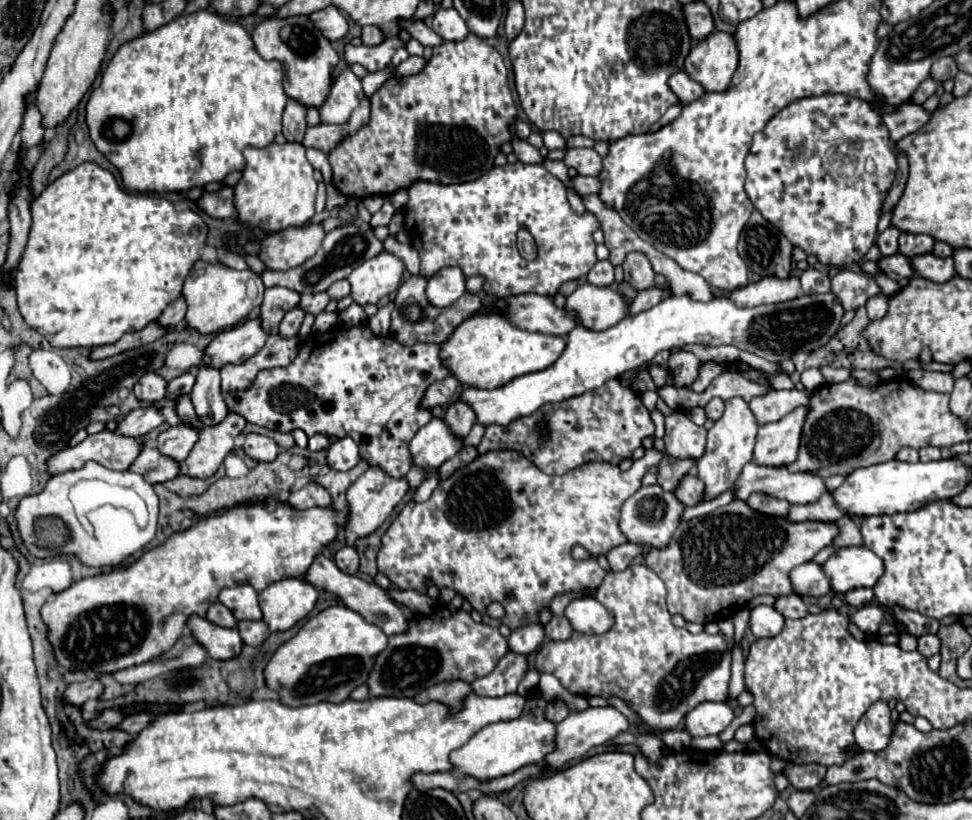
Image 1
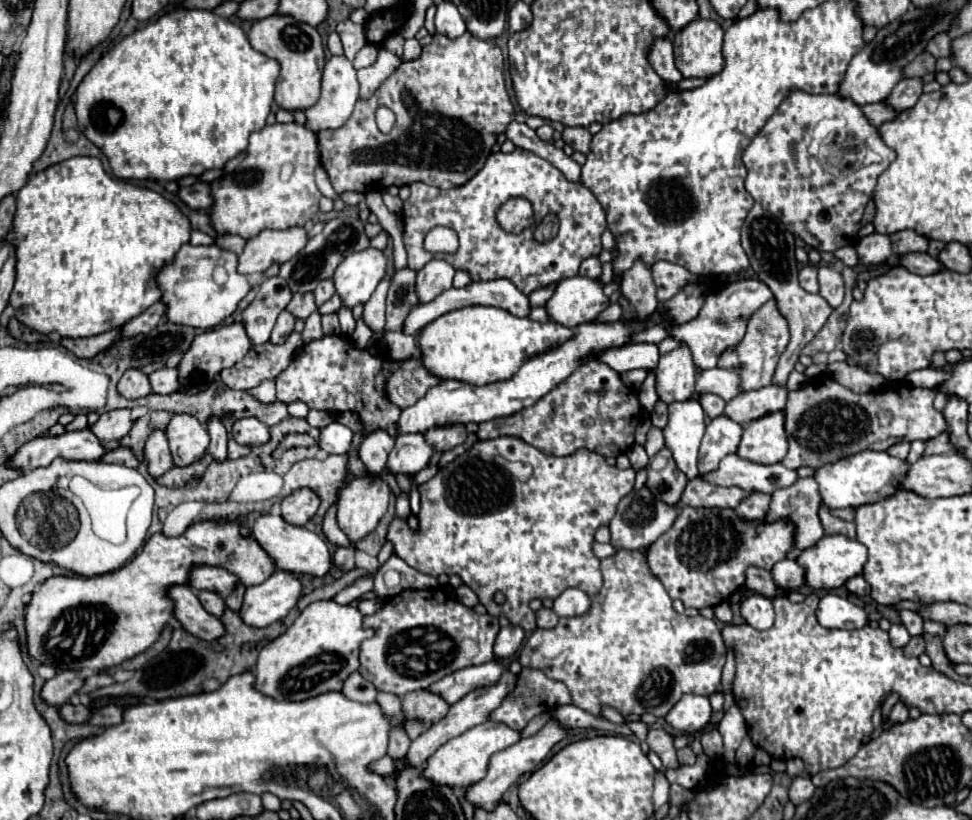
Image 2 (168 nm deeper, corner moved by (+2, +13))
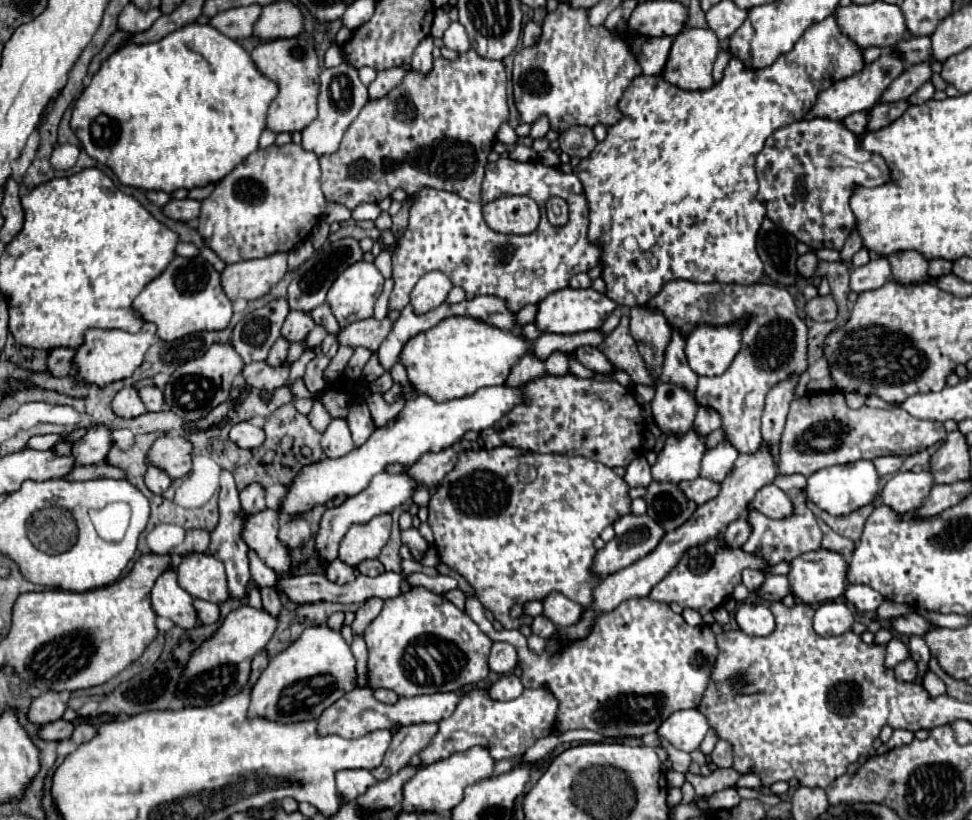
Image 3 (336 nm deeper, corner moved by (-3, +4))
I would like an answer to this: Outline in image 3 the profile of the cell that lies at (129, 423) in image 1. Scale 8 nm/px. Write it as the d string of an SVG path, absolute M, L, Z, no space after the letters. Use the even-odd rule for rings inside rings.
M106 426L90 428L80 440L72 444L72 456L76 456L76 466L102 464L110 446L110 430Z

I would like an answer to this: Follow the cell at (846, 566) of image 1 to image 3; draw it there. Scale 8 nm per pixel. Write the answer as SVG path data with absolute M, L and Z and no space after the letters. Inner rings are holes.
M814 550L814 552L806 552L796 556L796 560L790 562L790 570L788 570L788 582L792 588L792 594L796 598L800 598L804 604L822 604L828 600L836 600L844 594L846 588L846 572L848 572L848 564L846 560L830 550Z

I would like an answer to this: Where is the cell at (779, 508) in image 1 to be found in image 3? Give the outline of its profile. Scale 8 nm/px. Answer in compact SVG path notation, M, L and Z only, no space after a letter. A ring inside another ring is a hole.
M744 518L734 520L722 534L722 540L728 540L728 544L732 544L732 548L740 548L750 536L750 524Z

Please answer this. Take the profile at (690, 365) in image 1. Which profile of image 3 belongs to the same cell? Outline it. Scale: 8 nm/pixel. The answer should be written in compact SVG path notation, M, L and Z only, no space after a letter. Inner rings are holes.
M666 382L656 384L652 414L662 434L676 436L676 432L688 432L688 428L692 428L696 410L698 404L688 390Z

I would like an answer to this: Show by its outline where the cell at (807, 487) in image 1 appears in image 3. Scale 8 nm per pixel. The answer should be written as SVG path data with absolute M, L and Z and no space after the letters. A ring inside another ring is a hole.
M696 478L696 480L684 480L684 484L680 484L680 490L684 492L684 496L688 496L688 500L694 500L696 504L704 504L716 498L720 484L708 478Z

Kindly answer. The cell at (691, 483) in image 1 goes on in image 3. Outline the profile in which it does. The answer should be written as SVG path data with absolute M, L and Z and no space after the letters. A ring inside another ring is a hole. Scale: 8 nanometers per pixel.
M766 484L764 488L760 488L758 494L754 496L754 500L750 502L750 508L756 508L758 512L762 512L774 520L788 518L794 512L792 500L774 484Z

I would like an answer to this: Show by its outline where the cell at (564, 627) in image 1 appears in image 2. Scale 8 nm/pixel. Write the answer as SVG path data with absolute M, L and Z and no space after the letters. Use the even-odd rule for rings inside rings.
M541 607L541 609L537 611L537 627L541 627L541 629L551 629L551 627L555 627L557 623L559 623L559 615L555 615L553 609Z

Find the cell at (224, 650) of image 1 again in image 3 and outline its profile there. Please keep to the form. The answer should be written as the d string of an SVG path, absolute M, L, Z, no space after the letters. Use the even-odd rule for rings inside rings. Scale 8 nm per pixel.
M168 568L162 572L150 592L152 608L158 616L170 618L180 628L194 628L198 624L196 610L192 606L194 598L178 584L176 570Z

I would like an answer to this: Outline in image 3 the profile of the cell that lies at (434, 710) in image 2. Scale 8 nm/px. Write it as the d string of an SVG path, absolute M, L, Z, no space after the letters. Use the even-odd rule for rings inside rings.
M412 724L412 726L400 728L394 734L392 744L390 744L382 764L378 768L370 770L372 776L380 782L380 780L386 780L388 776L400 772L400 768L406 768L410 758L430 744L436 730L438 730L436 724Z

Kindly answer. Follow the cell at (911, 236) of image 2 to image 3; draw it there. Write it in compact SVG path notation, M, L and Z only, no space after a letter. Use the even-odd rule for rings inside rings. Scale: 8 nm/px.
M914 250L906 252L896 252L888 256L890 268L892 268L892 278L898 284L918 284L926 280L926 270L928 270L928 260Z

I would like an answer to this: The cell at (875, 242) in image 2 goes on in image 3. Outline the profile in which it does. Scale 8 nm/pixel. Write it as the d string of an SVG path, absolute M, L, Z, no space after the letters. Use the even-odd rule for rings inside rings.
M886 258L870 260L866 266L854 268L850 272L850 290L856 294L866 290L876 290L884 286L890 280L890 276L892 276L892 270Z

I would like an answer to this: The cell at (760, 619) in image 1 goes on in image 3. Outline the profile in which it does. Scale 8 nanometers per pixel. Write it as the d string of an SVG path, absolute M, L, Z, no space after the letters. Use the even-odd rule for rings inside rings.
M742 604L736 612L736 622L748 636L768 636L774 632L774 616L766 604Z

